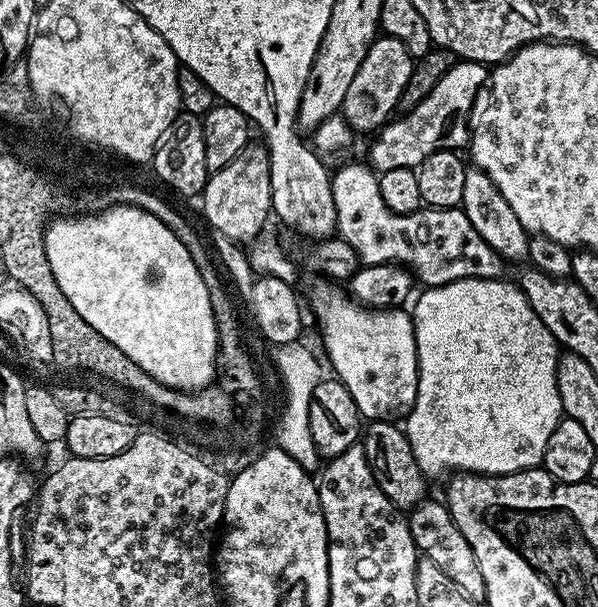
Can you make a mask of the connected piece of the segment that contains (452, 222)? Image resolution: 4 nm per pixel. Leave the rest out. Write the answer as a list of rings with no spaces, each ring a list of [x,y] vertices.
[[[367,163],[344,164],[331,173],[332,193],[334,194],[334,210],[336,211],[336,232],[339,239],[354,246],[360,255],[361,265],[366,264],[403,264],[421,285],[437,288],[455,280],[479,278],[479,280],[495,280],[506,267],[505,261],[490,246],[486,246],[482,234],[474,230],[470,218],[466,218],[463,208],[429,208],[421,206],[417,212],[410,214],[394,214],[386,202],[382,202],[380,177]]]

